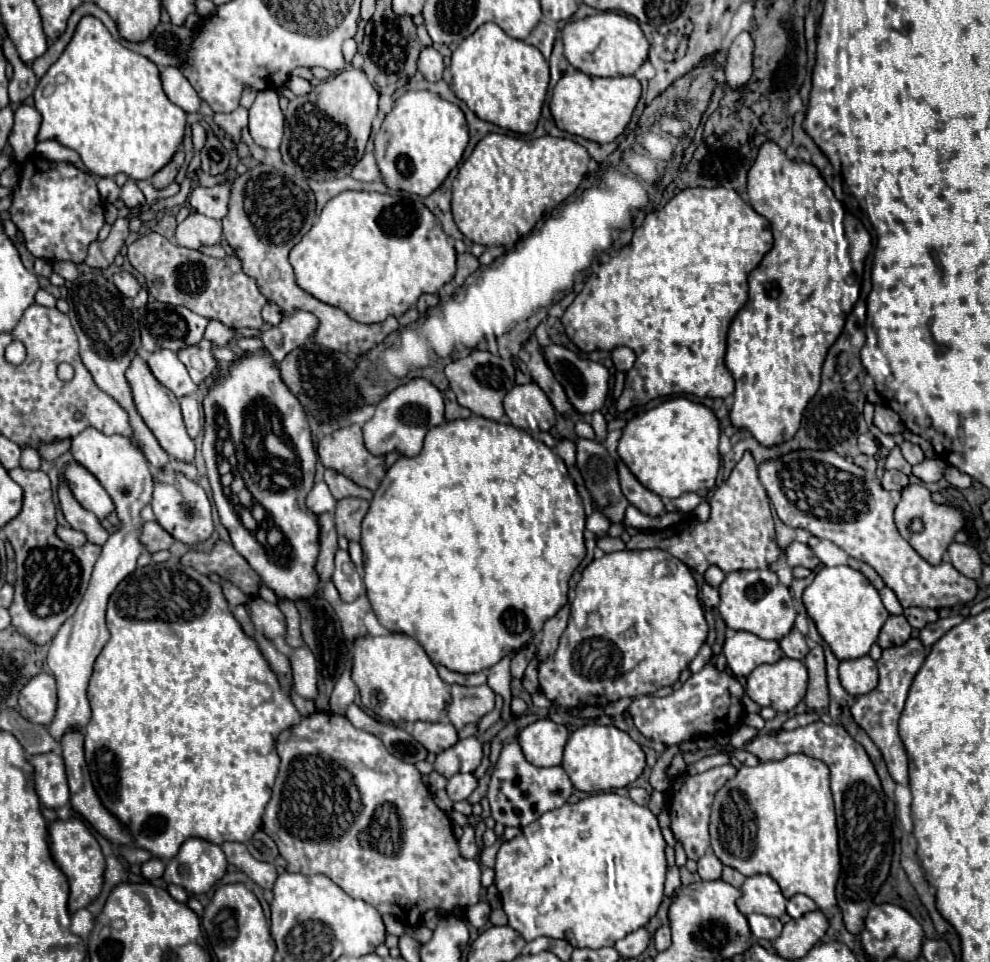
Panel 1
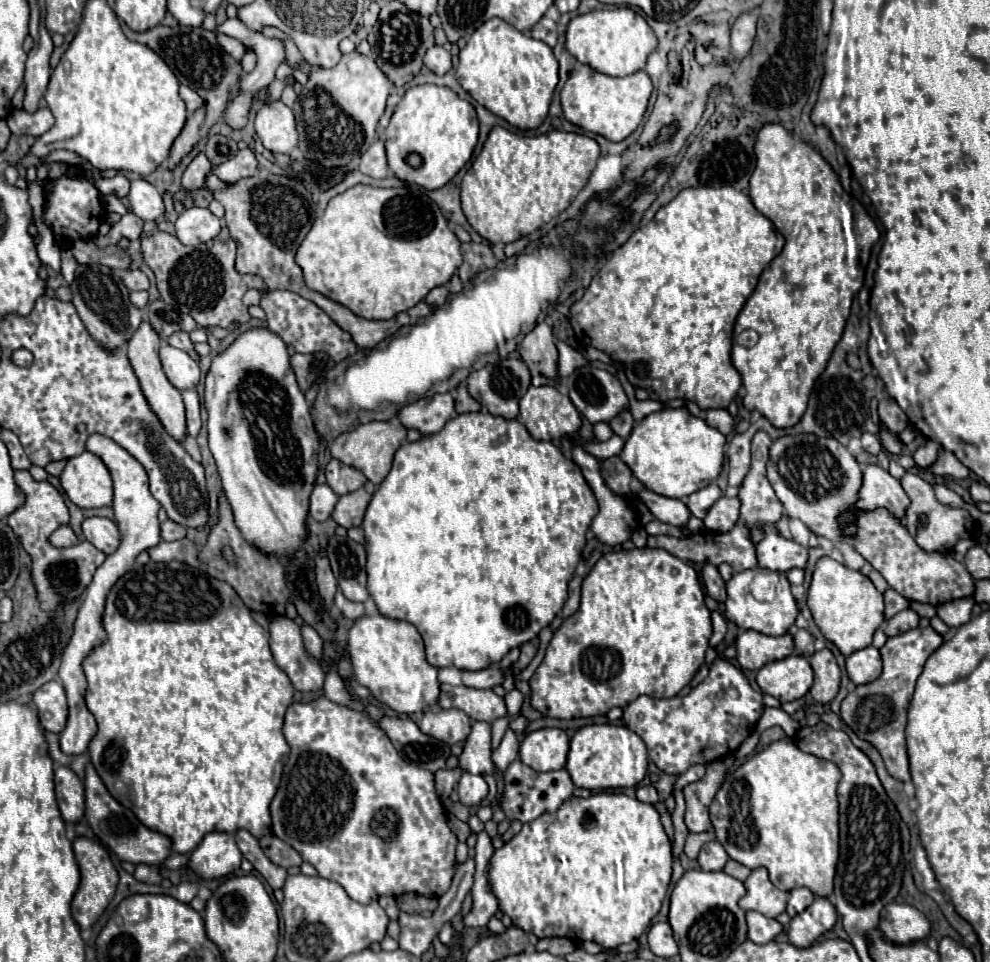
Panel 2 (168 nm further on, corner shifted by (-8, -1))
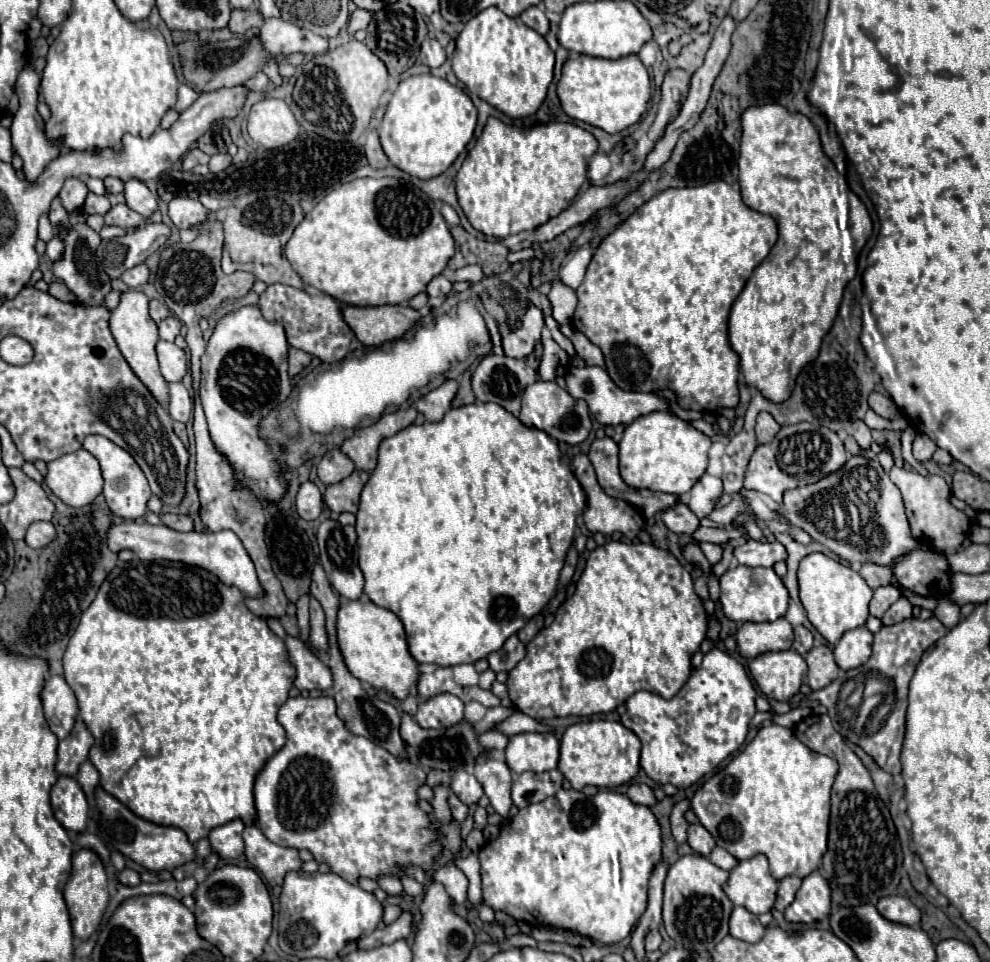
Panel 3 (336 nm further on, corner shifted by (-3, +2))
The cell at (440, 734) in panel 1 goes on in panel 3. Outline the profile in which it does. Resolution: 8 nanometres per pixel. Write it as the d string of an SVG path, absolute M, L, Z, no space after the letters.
M449 694L435 696L419 704L415 720L421 728L451 728L463 720L463 702Z

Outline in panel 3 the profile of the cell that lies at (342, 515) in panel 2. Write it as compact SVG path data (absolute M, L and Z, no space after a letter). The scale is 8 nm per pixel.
M355 470L353 476L341 480L341 484L327 486L325 496L323 496L325 504L331 508L331 512L337 512L337 514L351 512L351 514L355 514L357 506L359 506L361 490L367 484L367 480L369 480L367 472Z

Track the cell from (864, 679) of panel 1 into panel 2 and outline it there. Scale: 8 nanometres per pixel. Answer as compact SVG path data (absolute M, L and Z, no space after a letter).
M874 645L854 651L852 655L846 657L846 671L848 671L848 677L856 685L864 685L864 683L878 679L880 671L882 671L880 651Z

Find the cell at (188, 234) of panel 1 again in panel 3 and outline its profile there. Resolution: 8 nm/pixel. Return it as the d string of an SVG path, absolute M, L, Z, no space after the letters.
M177 196L169 202L169 218L179 230L203 226L207 222L207 214L209 210L199 200L193 200L193 198Z

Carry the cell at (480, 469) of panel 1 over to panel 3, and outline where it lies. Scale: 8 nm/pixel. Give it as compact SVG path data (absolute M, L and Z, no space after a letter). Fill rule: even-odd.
M475 402L457 410L451 408L441 422L425 422L421 426L411 424L409 428L381 442L377 468L361 492L357 512L355 530L359 536L359 566L365 576L365 594L371 602L395 612L401 618L407 632L409 652L419 664L457 666L487 658L491 652L497 652L509 636L517 634L533 616L537 616L555 596L559 572L565 564L567 550L573 544L577 516L581 516L587 508L587 496L569 468L569 460L561 454L553 438L545 436L545 432L537 432L537 428L525 428L525 424L521 424L499 404ZM453 464L461 464L461 472L453 472Z

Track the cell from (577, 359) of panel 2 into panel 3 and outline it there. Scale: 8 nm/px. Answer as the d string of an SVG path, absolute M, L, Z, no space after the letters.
M549 330L543 332L543 356L539 364L539 376L541 380L555 380L557 376L565 376L569 370L569 356L567 352L551 338Z

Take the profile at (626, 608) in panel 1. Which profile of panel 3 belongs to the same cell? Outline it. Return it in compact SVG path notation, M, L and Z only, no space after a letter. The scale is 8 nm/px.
M609 542L589 554L573 596L555 612L553 622L527 644L527 656L509 672L509 698L517 710L535 720L605 714L639 690L673 698L691 676L691 656L699 650L705 634L703 602L693 590L691 574L671 552L653 543Z

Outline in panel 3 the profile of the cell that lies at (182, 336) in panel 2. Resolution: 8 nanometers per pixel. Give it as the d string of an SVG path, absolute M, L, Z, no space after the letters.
M169 316L169 320L163 320L159 324L159 338L173 342L175 336L179 336L179 330L181 330L181 322L175 316Z

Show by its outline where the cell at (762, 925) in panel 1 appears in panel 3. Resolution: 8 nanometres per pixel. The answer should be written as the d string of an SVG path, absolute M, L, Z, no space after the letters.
M735 906L729 920L729 934L743 942L759 942L765 934L765 926L747 908Z

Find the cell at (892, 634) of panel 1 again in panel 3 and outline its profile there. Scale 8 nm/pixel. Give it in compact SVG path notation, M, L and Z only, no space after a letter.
M899 598L899 600L885 612L885 616L883 616L881 620L883 620L885 626L891 626L891 624L897 624L897 622L903 622L903 620L911 618L911 610L913 610L911 602L909 602L907 598Z

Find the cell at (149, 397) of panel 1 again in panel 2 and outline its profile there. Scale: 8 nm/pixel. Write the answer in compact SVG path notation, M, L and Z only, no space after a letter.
M142 321L138 331L134 331L134 335L130 337L130 343L128 343L128 359L130 359L130 365L142 385L142 391L148 399L148 405L152 407L152 411L160 417L162 425L166 427L166 431L182 441L184 435L186 435L186 413L184 413L184 403L182 403L182 395L180 391L168 381L168 377L164 375L162 371L162 365L160 365L160 359L158 359L158 349L160 349L160 337L158 333L154 331L154 327L150 327L150 321Z

